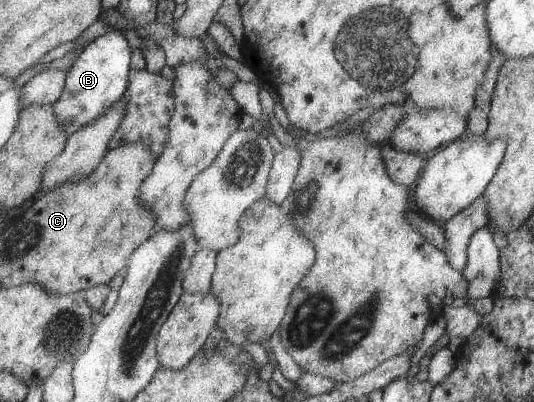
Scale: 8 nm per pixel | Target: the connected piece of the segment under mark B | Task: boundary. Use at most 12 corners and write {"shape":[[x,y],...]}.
{"shape":[[122,31],[92,41],[54,105],[69,136],[125,98],[133,48]]}

